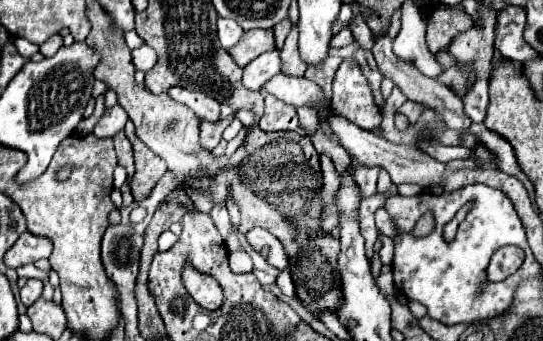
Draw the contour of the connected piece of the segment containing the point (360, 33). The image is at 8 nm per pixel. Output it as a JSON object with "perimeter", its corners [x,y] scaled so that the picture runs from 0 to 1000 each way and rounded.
{"perimeter":[[[661,47],[650,59],[646,94],[650,94],[650,106],[654,106],[654,117],[657,117],[657,129],[665,141],[672,141],[672,147],[683,147],[687,141],[687,117],[691,117],[687,111],[687,94],[680,88],[680,76]]]}

